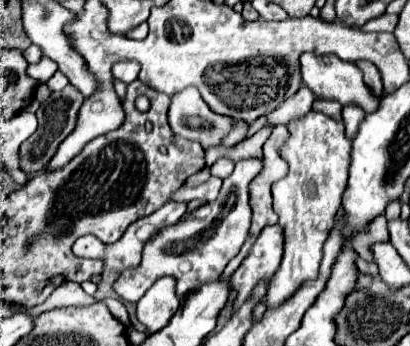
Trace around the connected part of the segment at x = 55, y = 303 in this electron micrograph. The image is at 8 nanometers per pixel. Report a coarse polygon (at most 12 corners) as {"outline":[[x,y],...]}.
{"outline":[[80,284],[58,286],[44,304],[28,312],[40,312],[58,306],[90,306],[94,296],[82,290]]}

